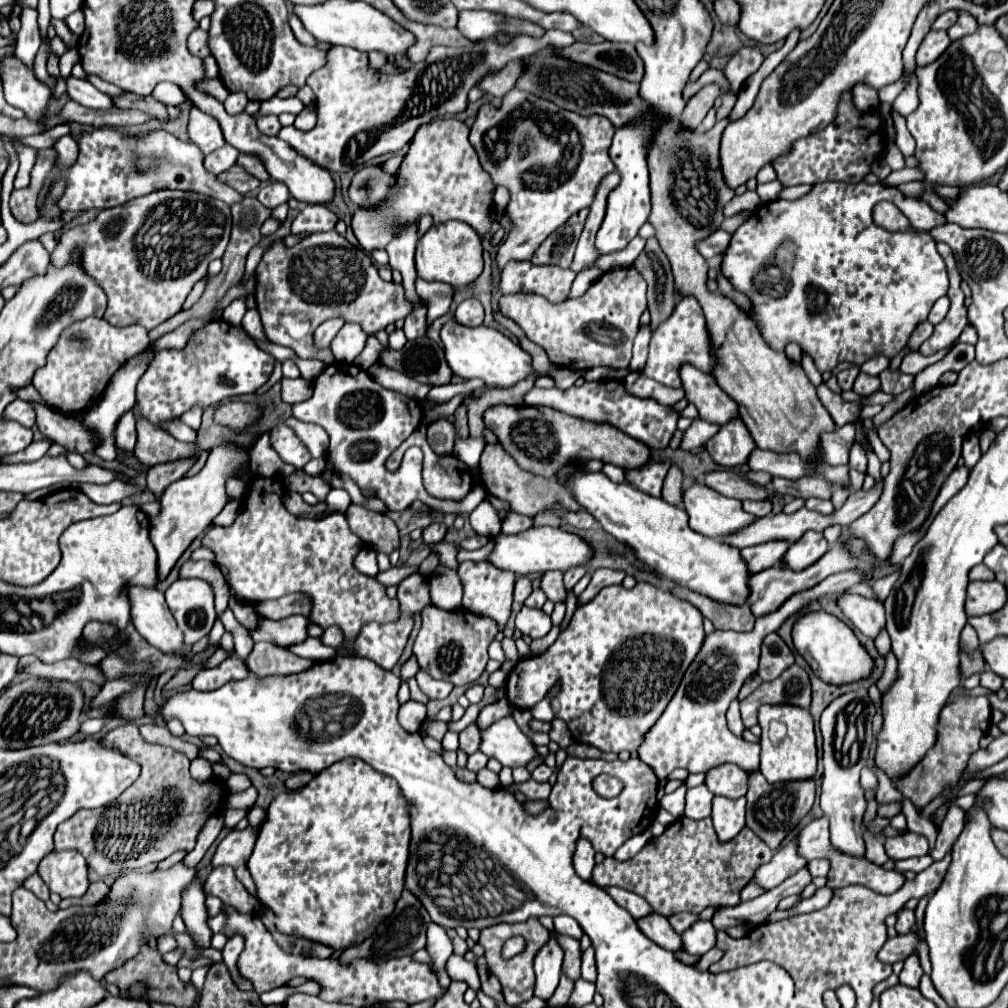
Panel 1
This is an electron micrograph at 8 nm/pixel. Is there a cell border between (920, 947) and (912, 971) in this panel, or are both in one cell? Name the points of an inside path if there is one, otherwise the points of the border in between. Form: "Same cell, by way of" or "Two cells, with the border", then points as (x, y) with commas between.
Two cells, with the border (903, 961), (909, 955), (917, 953), (920, 959), (923, 974)

